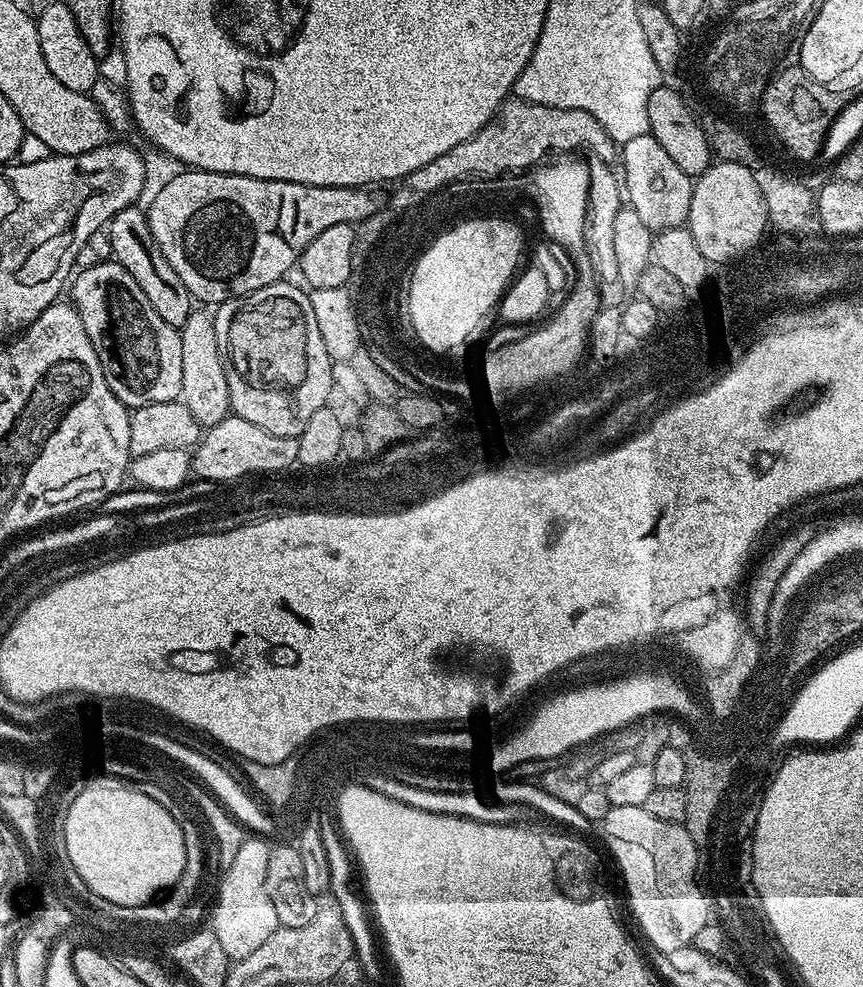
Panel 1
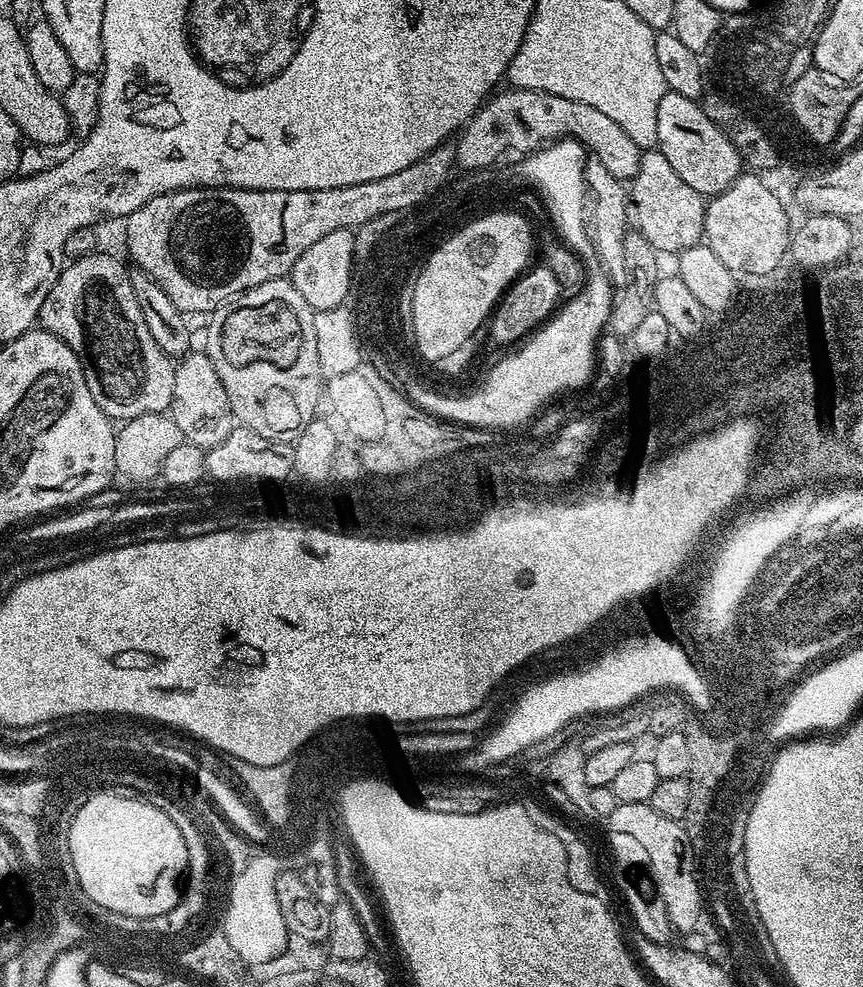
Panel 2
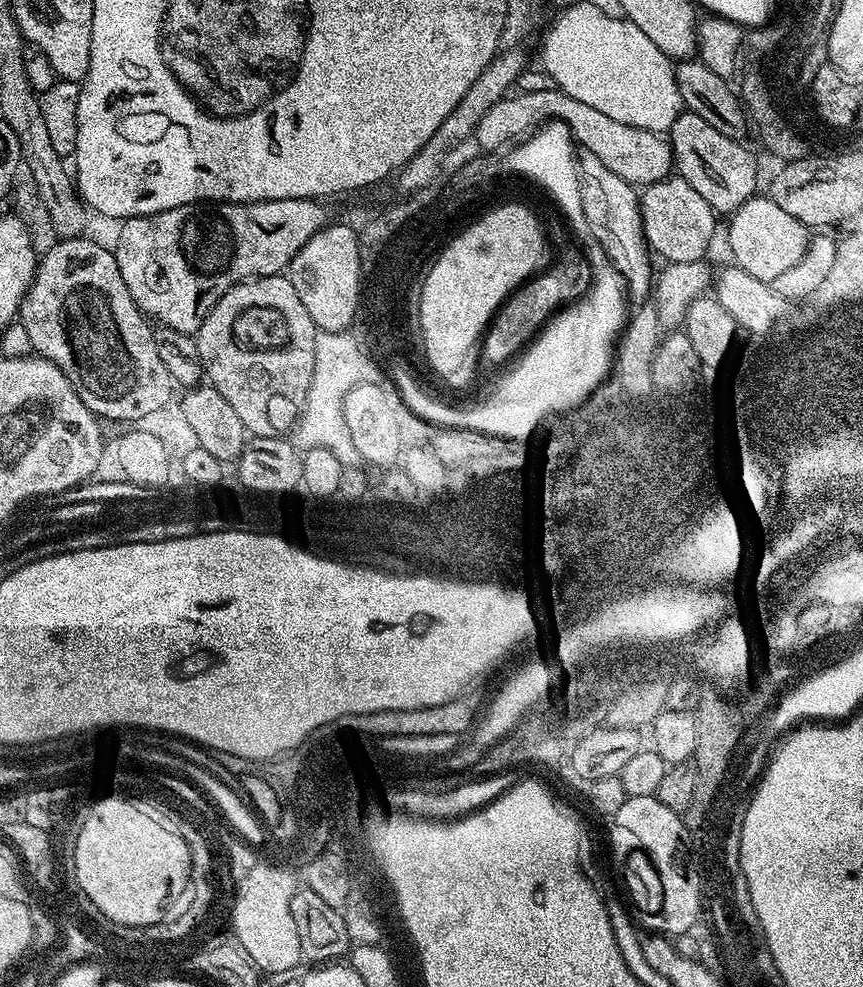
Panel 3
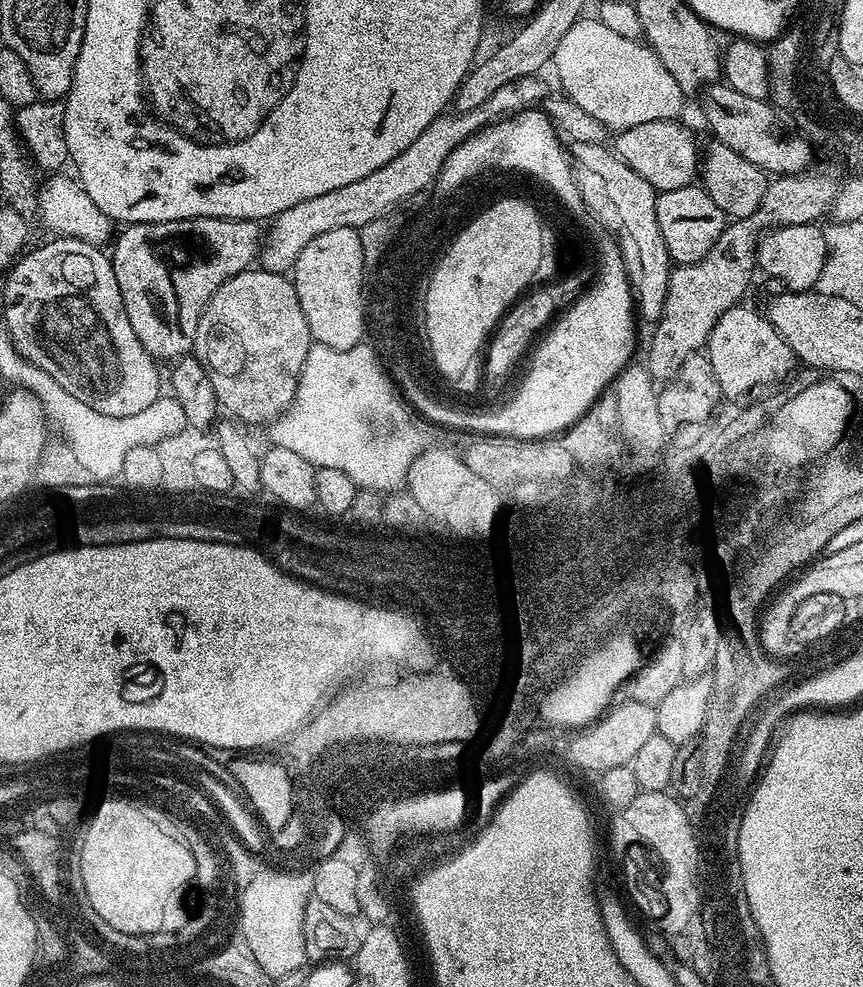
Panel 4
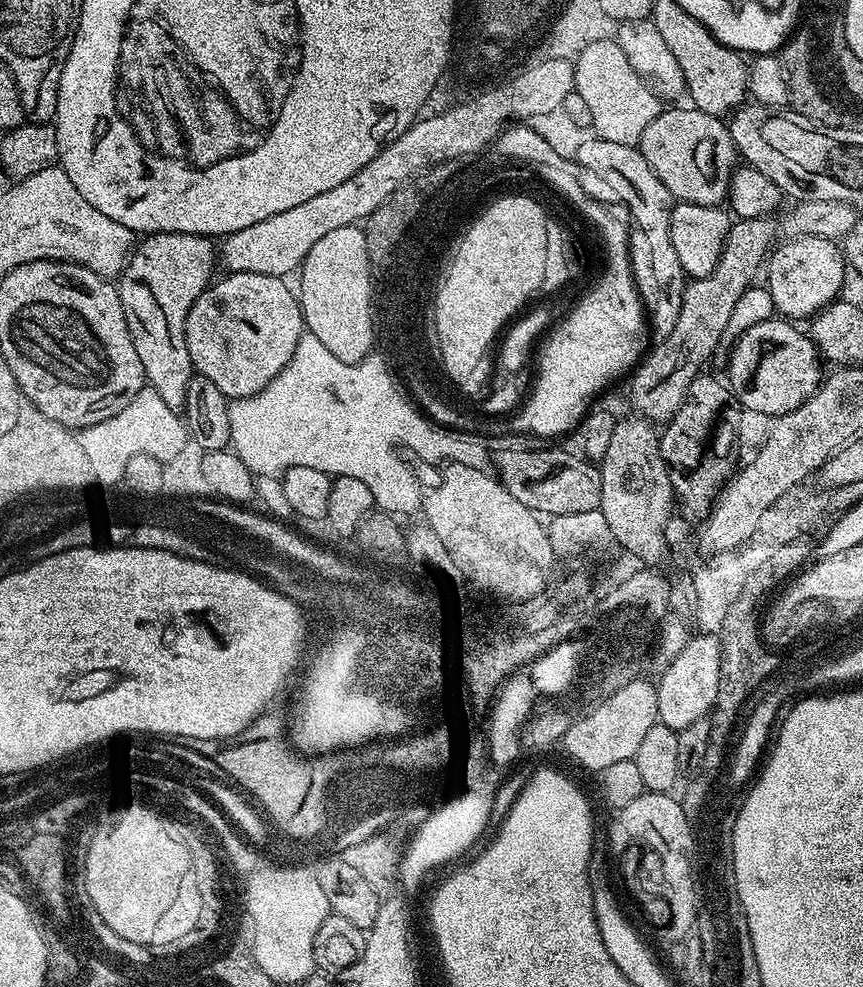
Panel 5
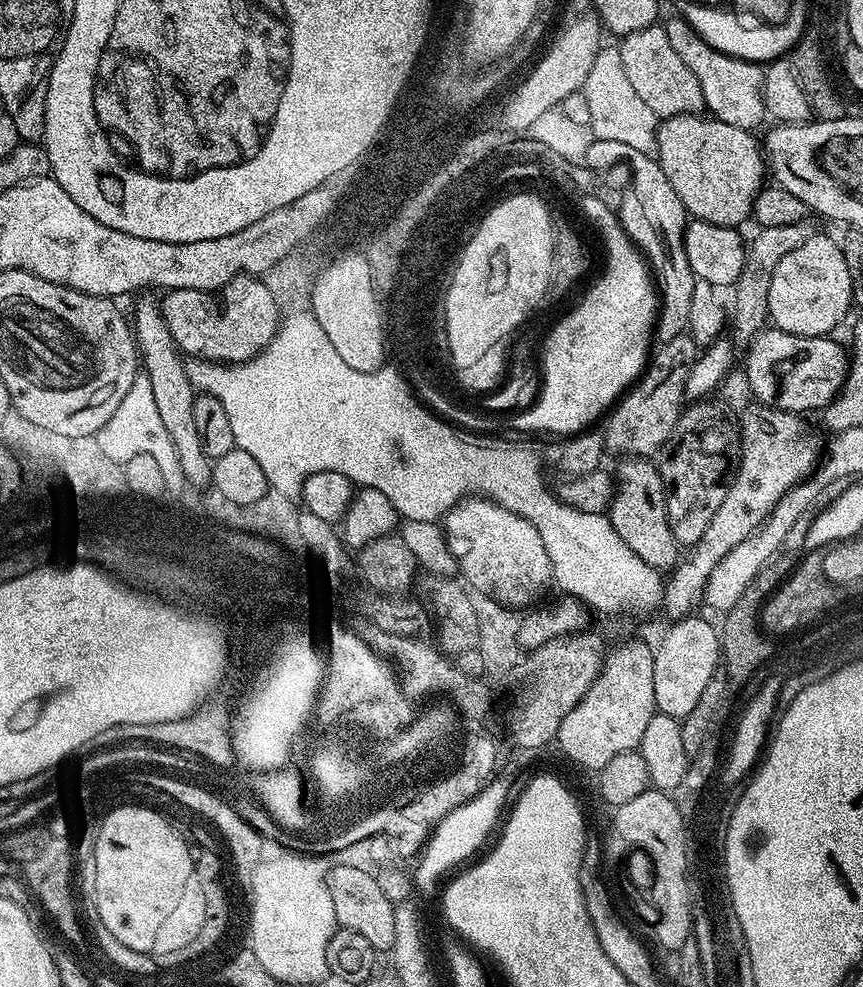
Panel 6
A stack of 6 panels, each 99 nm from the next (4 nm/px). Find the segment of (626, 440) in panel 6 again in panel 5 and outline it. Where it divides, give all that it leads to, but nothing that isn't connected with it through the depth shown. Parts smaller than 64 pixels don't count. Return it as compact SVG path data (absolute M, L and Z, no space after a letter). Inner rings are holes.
M759 216L749 220L737 219L733 223L730 234L724 243L722 258L718 260L718 266L706 278L692 280L685 287L682 310L678 310L678 322L674 322L674 330L666 334L666 338L659 341L656 349L649 351L643 357L642 363L631 373L632 376L632 404L641 417L649 422L667 422L672 419L674 413L682 406L690 386L696 376L701 375L704 363L712 356L712 351L716 347L721 347L726 330L726 322L730 322L730 313L734 310L734 305L738 303L738 298L750 287L753 287L756 275L761 275L766 264L766 257L769 255L770 247L778 236L778 224L772 216Z

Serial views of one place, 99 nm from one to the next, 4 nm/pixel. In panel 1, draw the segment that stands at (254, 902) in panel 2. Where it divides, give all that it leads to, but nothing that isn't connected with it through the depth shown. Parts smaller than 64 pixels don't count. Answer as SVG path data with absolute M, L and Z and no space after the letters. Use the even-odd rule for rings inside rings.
M255 834L249 835L248 840L242 842L240 856L236 856L236 864L232 864L228 880L224 880L224 896L220 896L220 912L216 912L216 932L220 932L220 941L223 942L224 948L228 948L228 952L232 952L232 956L244 958L244 952L254 953L254 950L280 927L278 914L274 914L274 905L266 894L266 862L270 862L272 849L273 845L267 839Z

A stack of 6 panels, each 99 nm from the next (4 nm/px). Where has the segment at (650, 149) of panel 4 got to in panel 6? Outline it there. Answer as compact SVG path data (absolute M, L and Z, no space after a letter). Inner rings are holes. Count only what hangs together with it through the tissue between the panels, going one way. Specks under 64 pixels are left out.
M708 114L669 116L659 121L654 156L662 166L662 174L666 174L666 182L670 182L674 194L682 198L682 206L689 217L727 228L740 228L743 220L751 217L756 195L766 184L764 150L761 141L752 136L755 135L749 129L730 126Z

